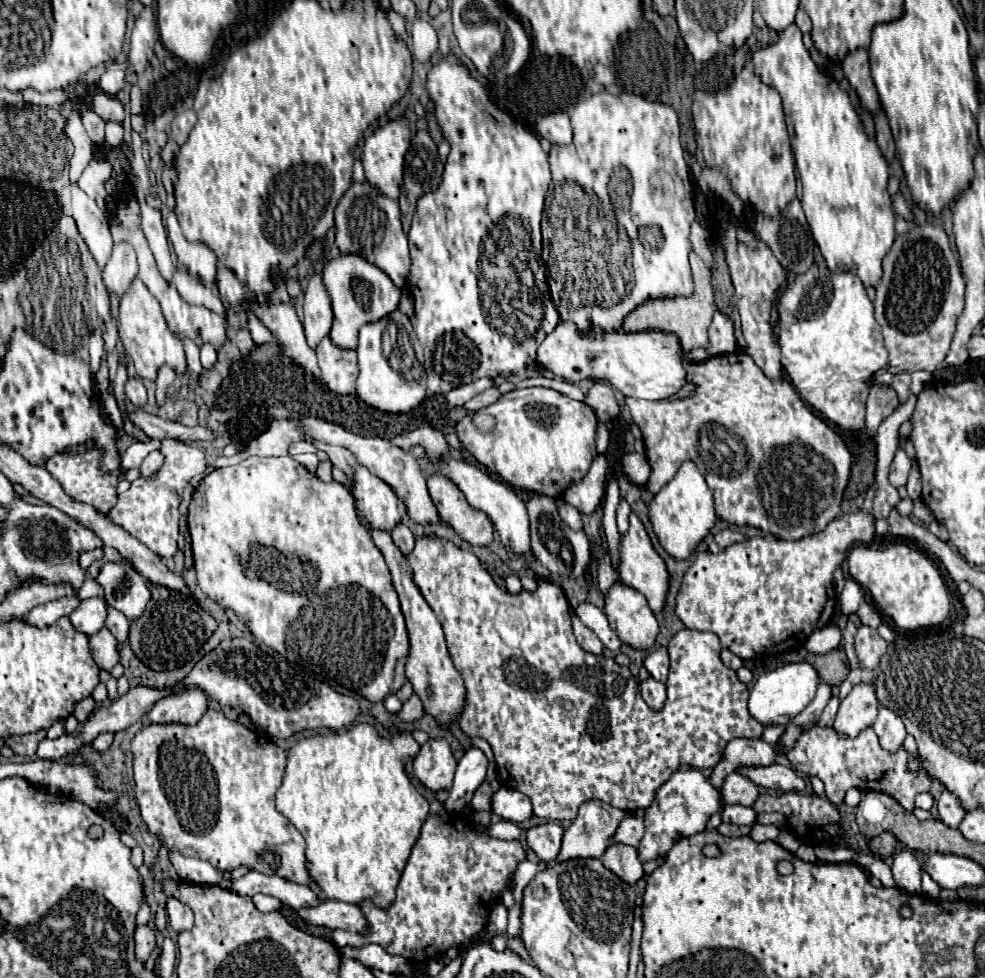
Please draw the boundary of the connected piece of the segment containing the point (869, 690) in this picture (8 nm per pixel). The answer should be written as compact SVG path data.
M860 682L852 688L852 692L842 700L838 716L834 720L834 728L844 736L856 736L862 728L874 724L878 714L878 698L872 684Z

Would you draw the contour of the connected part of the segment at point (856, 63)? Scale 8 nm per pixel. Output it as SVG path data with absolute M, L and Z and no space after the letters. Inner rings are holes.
M858 48L858 50L850 52L850 54L846 54L846 58L842 60L842 70L844 70L846 78L850 80L852 88L858 92L858 96L862 100L862 106L868 108L874 114L876 108L880 106L880 102L878 102L876 86L874 86L872 76L870 76L868 50Z

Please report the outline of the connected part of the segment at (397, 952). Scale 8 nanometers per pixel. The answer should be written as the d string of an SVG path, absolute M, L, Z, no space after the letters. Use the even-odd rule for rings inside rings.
M456 814L430 816L412 848L394 902L388 908L378 908L372 900L362 900L358 908L366 918L366 932L334 930L334 942L340 948L380 944L392 956L430 962L450 948L466 948L482 940L492 906L500 904L502 892L510 886L510 876L526 860L520 840L492 838L488 830L488 826L476 826Z

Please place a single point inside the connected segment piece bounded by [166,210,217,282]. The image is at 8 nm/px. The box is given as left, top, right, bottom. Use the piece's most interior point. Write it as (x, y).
(200, 261)

